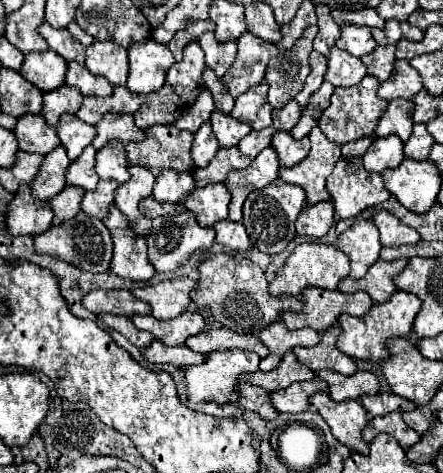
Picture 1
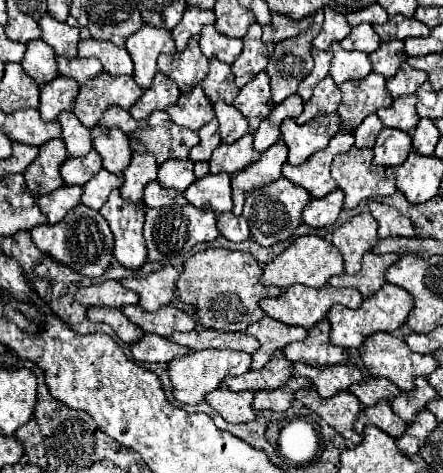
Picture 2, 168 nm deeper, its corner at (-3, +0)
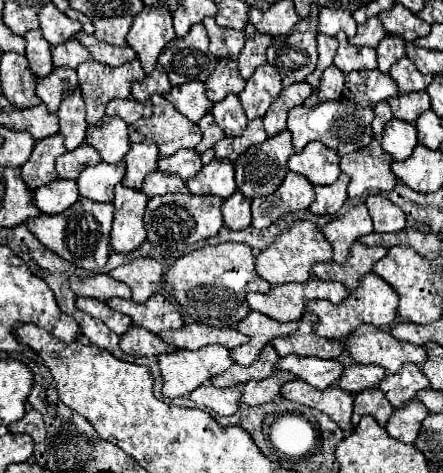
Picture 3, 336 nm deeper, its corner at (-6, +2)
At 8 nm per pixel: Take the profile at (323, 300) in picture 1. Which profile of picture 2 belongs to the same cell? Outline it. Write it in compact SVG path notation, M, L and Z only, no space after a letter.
M293 285L293 287L287 287L283 291L283 295L277 299L261 299L261 309L265 311L265 315L269 315L285 325L301 325L305 329L311 329L315 323L325 319L325 315L329 313L329 309L335 303L345 305L349 309L357 309L357 307L361 307L363 297L359 295L357 289L333 289L329 285L323 289L313 289L313 287L305 287L305 285Z

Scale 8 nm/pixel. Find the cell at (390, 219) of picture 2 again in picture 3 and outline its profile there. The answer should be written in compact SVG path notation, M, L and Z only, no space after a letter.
M370 195L366 199L366 207L374 221L374 231L392 233L406 227L406 215L384 195Z

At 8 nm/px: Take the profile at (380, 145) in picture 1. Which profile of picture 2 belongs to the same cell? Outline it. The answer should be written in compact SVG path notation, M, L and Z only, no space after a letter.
M383 129L377 135L377 141L373 145L373 163L389 167L389 165L401 165L407 155L411 153L411 135L397 131L397 129Z

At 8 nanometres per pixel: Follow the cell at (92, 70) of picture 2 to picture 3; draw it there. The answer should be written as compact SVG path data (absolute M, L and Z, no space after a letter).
M70 37L68 41L52 47L52 61L54 61L56 67L72 67L72 69L76 69L86 59L90 59L88 49L84 49L84 45L80 45L74 37Z

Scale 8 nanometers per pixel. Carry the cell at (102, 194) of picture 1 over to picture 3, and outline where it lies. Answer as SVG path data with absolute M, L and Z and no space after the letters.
M96 163L90 167L84 167L80 177L78 177L78 191L80 197L86 199L94 199L94 201L112 201L114 199L114 187L116 183L122 181L126 171L124 163L118 165L110 165L110 163Z

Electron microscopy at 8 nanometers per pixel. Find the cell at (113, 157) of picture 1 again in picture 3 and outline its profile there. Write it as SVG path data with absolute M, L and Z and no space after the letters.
M104 117L96 125L88 125L86 141L100 153L106 163L120 163L130 149L128 125L120 117Z

